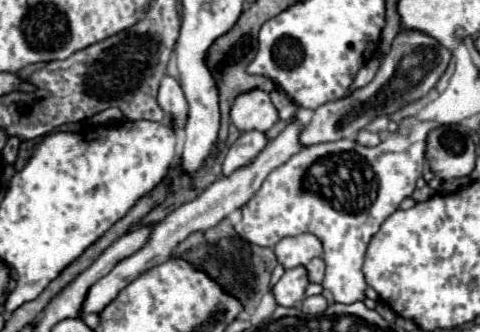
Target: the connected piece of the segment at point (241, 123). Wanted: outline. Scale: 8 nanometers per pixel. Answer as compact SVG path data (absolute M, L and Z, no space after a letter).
M247 92L245 96L239 96L231 108L231 122L239 132L267 132L277 120L279 112L271 104L267 92Z

